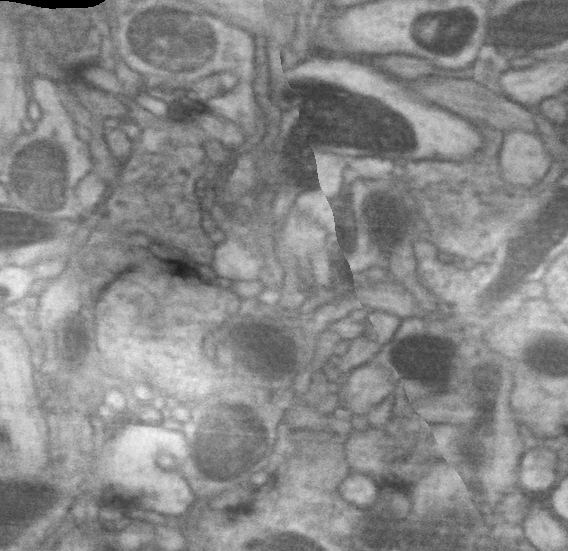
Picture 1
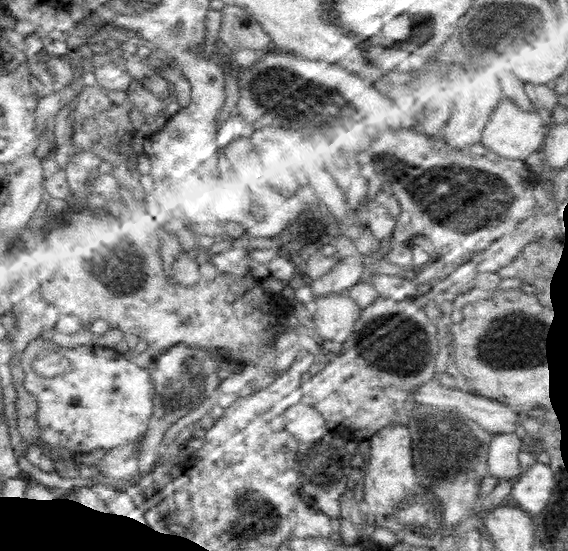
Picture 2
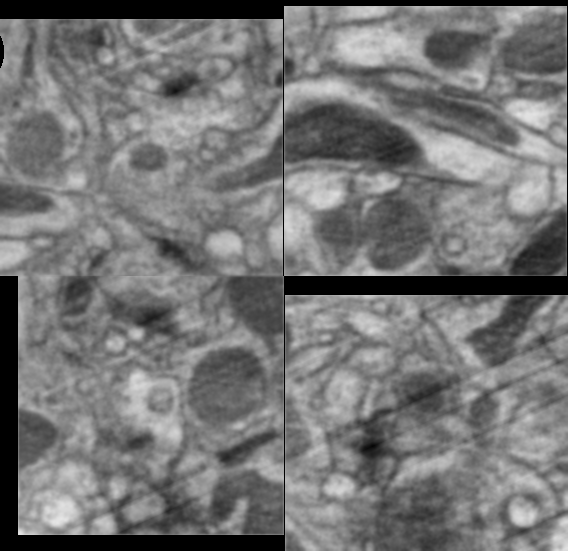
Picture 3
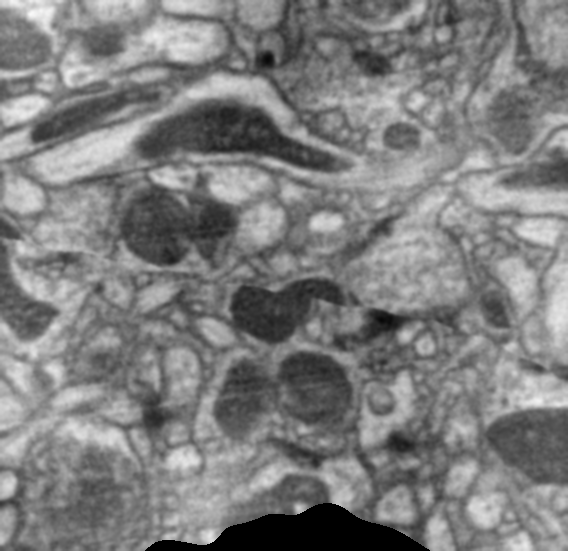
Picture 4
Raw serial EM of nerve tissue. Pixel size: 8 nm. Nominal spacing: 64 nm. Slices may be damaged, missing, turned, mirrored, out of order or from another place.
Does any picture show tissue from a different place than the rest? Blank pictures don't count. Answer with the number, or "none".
none

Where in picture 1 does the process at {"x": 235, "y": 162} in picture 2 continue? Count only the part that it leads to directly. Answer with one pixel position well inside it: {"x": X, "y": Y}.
{"x": 305, "y": 237}

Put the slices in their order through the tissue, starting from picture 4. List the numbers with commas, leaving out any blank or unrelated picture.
4, 3, 1, 2

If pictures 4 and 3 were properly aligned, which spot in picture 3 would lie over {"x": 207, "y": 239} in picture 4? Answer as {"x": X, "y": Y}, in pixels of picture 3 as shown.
{"x": 343, "y": 245}

